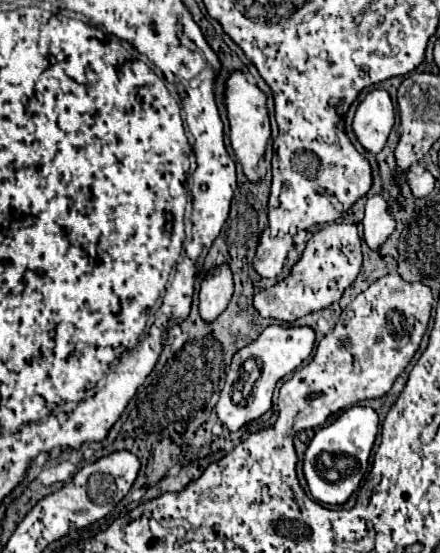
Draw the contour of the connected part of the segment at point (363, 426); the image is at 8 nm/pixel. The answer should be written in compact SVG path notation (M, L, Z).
M352 405L330 425L316 431L304 453L304 475L310 493L322 505L342 505L368 473L368 457L378 433L378 415L372 407Z

